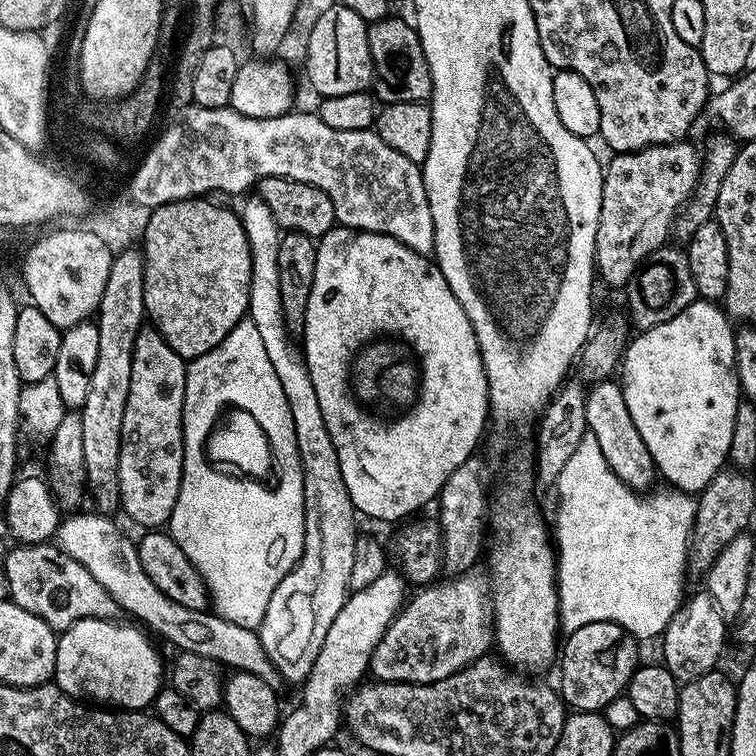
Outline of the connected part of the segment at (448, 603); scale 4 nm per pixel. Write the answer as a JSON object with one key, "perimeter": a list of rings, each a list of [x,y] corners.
{"perimeter":[[[478,571],[462,572],[421,587],[420,593],[405,603],[372,655],[370,672],[377,681],[433,684],[489,655],[494,644],[490,581]]]}

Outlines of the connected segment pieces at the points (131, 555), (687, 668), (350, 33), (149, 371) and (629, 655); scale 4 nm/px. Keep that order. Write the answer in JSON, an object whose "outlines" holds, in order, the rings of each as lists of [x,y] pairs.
{"outlines":[[[[81,511],[79,514],[72,516],[63,521],[56,530],[54,537],[55,543],[74,562],[86,566],[90,574],[94,574],[94,579],[104,587],[110,596],[114,598],[116,606],[122,611],[128,612],[135,621],[144,625],[153,635],[158,634],[162,639],[176,647],[177,651],[199,654],[202,657],[210,658],[212,661],[229,667],[235,671],[252,673],[262,679],[271,689],[281,691],[285,685],[277,667],[271,662],[269,655],[266,654],[265,647],[262,646],[259,633],[255,629],[242,626],[236,626],[233,623],[226,622],[225,619],[212,611],[198,611],[187,609],[186,606],[179,606],[178,602],[166,597],[162,590],[151,581],[146,575],[146,570],[142,569],[142,562],[138,559],[138,552],[134,540],[130,540],[109,518],[104,514],[93,514],[91,511]]],[[[701,590],[687,597],[686,607],[673,619],[670,628],[662,636],[664,657],[662,663],[674,674],[677,682],[687,682],[702,674],[713,671],[724,652],[724,624],[726,618],[720,612],[716,599],[707,591]]],[[[333,3],[333,8],[328,8],[312,24],[312,29],[308,32],[308,80],[312,83],[312,88],[317,92],[317,97],[337,96],[338,94],[358,94],[359,92],[368,92],[372,87],[372,59],[370,58],[370,46],[368,45],[368,24],[354,10],[350,10],[340,3]]],[[[145,326],[140,329],[138,338],[134,342],[134,366],[130,370],[130,398],[126,398],[126,414],[122,417],[122,462],[120,463],[120,508],[136,524],[141,524],[141,529],[156,530],[167,525],[172,518],[174,502],[178,502],[178,490],[184,473],[184,391],[186,390],[186,374],[188,373],[186,361],[177,354],[172,347],[162,338],[155,327]]],[[[590,622],[578,630],[567,633],[566,639],[568,641],[565,644],[563,641],[562,651],[558,656],[558,669],[560,668],[558,691],[565,705],[578,712],[600,712],[607,704],[614,703],[619,696],[621,699],[641,659],[640,652],[636,649],[638,647],[636,637],[614,622]]]]}

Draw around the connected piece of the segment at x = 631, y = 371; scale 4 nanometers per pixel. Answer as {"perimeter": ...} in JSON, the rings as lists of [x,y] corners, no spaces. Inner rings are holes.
{"perimeter":[[[697,299],[682,314],[662,326],[643,329],[629,339],[622,357],[622,387],[630,418],[650,450],[657,473],[681,492],[699,494],[721,472],[728,460],[734,414],[742,403],[734,366],[734,324],[719,303]]]}

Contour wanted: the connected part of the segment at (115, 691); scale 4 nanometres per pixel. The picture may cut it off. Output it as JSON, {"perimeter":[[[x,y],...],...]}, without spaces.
{"perimeter":[[[86,618],[74,622],[65,632],[59,633],[56,641],[56,674],[54,683],[67,694],[80,702],[91,702],[96,706],[115,706],[120,710],[144,710],[155,701],[161,687],[160,675],[166,668],[156,664],[160,656],[148,648],[149,633],[135,623],[119,624],[119,619],[99,620]]]}

